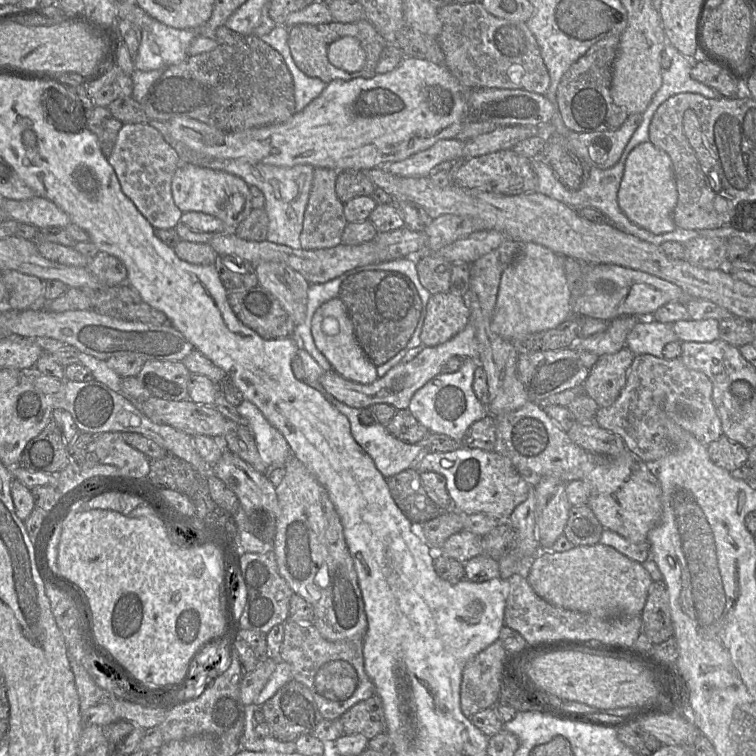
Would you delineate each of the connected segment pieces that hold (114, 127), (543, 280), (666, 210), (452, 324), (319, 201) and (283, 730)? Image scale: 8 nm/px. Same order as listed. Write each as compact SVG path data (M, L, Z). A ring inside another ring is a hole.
M101 106L92 109L87 123L87 128L96 135L103 155L108 158L123 123L116 119L107 107Z
M536 243L522 245L516 259L501 275L491 320L493 332L514 343L526 335L556 328L573 316L563 257Z
M649 141L639 144L630 152L625 163L618 191L621 210L637 226L660 235L677 228L673 221L677 199L676 182L669 155Z
M452 292L438 293L429 298L423 327L421 344L425 347L441 345L470 322L470 309L465 297Z
M314 168L313 183L300 234L300 242L303 249L332 248L341 243L348 221L344 216L344 204L338 199L336 194L337 175L338 171L334 169Z
M295 679L282 686L261 707L272 735L282 742L295 742L302 735L313 734L323 719L309 689Z

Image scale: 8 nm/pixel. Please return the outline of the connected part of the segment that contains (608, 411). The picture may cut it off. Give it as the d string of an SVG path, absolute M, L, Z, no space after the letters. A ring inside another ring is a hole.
M650 354L635 355L626 384L620 395L612 405L598 408L594 422L598 426L619 435L630 452L655 467L661 458L673 450L669 439L661 432L660 410L663 410L672 420L692 433L700 443L706 446L723 435L721 420L712 400L712 392L711 380L704 373L688 368L681 357L666 359Z

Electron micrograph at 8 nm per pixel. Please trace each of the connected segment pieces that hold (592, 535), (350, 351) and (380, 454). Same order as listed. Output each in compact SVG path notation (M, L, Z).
M588 505L571 507L564 535L574 546L599 543L603 530L604 527Z
M339 297L332 298L317 308L311 321L311 333L316 347L339 375L361 384L371 384L378 379L377 366L358 343L352 320Z
M353 421L350 426L353 438L373 459L386 479L414 467L423 454L418 444L397 439L383 424L376 422L373 425L363 425L358 422L356 425Z

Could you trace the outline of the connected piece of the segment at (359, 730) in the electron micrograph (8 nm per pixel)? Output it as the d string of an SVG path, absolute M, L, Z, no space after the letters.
M377 694L356 703L339 720L344 735L362 734L370 740L386 732L384 706Z

